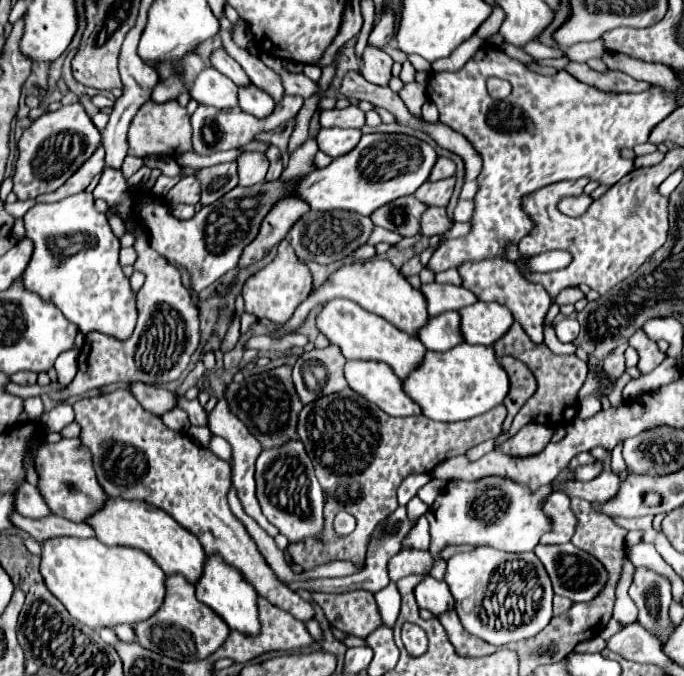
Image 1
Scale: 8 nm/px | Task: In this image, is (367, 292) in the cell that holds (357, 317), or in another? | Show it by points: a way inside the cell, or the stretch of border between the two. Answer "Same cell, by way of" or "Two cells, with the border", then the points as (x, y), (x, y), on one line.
Two cells, with the border (323, 305), (330, 300), (334, 300), (334, 298), (352, 300), (352, 302), (359, 304), (364, 310), (391, 322), (396, 328)

